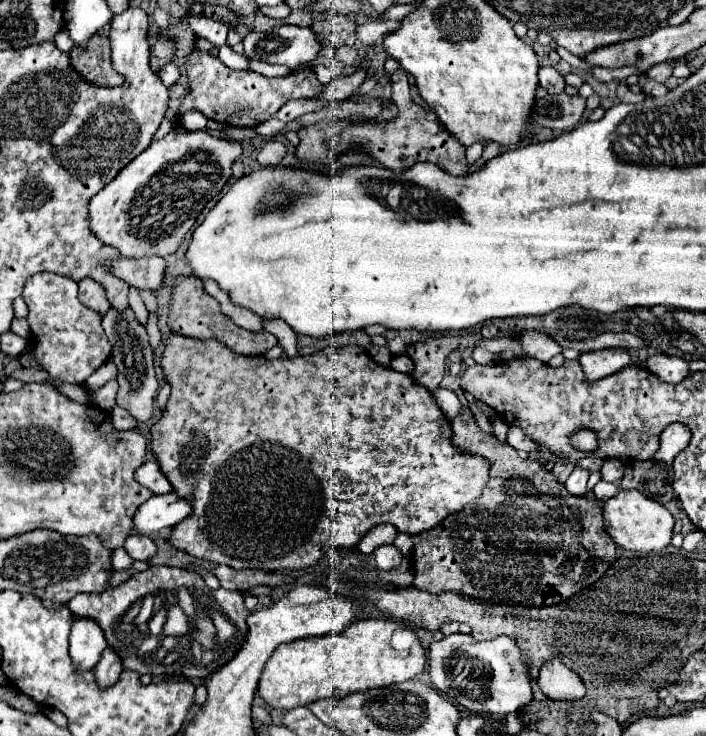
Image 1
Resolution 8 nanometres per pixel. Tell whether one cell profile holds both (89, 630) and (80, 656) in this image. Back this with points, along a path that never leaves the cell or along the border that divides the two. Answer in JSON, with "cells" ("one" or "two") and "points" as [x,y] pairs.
{"cells":"one","points":[[92,645]]}

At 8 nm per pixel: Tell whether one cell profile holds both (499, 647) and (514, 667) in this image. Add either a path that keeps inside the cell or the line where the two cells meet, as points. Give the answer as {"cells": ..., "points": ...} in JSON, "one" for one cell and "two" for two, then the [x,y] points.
{"cells":"one","points":[[512,652]]}

